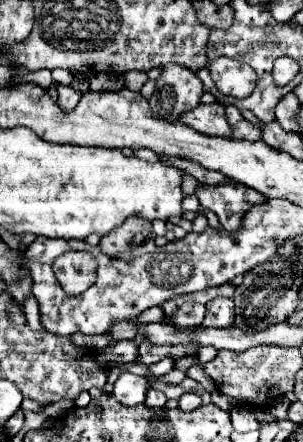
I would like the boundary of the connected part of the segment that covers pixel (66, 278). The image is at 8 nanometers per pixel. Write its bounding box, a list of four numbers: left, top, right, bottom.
[53,250,97,296]

